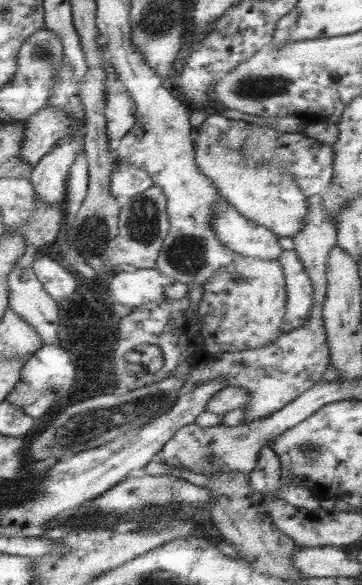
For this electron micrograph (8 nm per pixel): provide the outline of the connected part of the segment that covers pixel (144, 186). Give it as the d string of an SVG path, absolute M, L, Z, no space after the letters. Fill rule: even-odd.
M117 164L110 174L111 194L133 198L136 194L146 191L154 182L145 170L132 164Z

